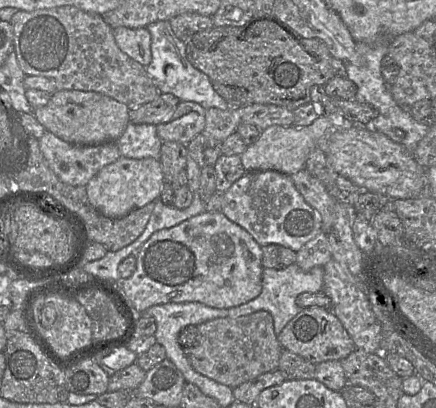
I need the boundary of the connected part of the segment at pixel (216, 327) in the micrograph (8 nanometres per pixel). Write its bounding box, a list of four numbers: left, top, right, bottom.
[184,310,283,388]

